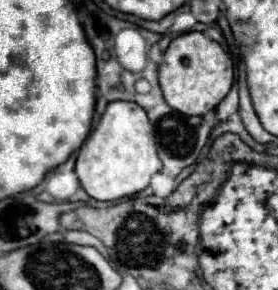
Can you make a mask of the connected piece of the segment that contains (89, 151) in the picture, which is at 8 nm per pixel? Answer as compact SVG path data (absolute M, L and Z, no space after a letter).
M111 102L99 120L99 126L79 148L75 172L83 190L95 200L119 200L123 196L133 196L145 190L151 176L161 170L158 148L155 126L139 104Z

